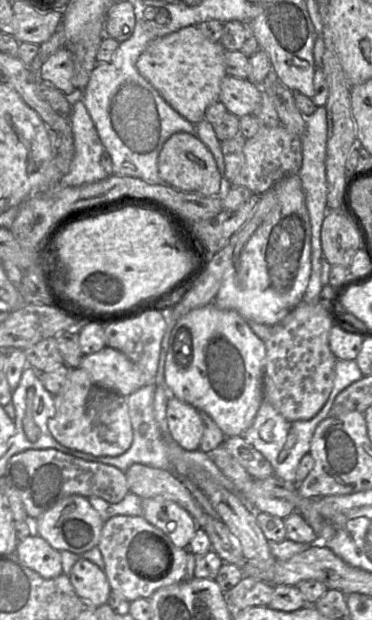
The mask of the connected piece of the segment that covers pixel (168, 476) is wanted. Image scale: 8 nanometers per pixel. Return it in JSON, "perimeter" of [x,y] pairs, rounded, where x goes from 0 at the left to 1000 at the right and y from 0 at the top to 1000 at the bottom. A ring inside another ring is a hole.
{"perimeter":[[[363,747],[336,768],[349,794],[387,803],[433,802],[492,818],[535,850],[554,844],[554,826],[462,760]]]}

